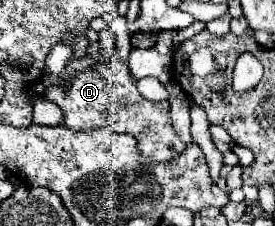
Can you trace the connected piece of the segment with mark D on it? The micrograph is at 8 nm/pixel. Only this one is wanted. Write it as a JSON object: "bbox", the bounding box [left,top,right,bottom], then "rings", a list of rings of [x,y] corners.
{"bbox":[43,62,185,162],"rings":[[[99,62],[89,70],[77,72],[61,86],[49,86],[43,94],[63,110],[63,124],[71,130],[97,130],[111,126],[117,133],[133,134],[139,142],[139,152],[155,162],[169,162],[185,150],[185,144],[171,126],[169,102],[147,102],[135,88],[135,80],[125,62]]]}

